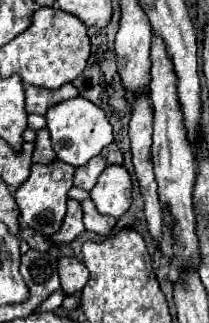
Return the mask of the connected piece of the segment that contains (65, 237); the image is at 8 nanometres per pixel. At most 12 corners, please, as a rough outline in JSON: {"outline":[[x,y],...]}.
{"outline":[[68,199],[68,213],[60,235],[52,235],[62,247],[84,231],[80,201]]}

